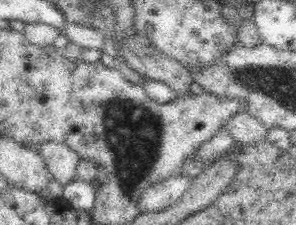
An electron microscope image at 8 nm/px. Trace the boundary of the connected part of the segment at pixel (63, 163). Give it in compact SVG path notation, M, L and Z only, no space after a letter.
M46 141L35 148L54 181L64 186L76 178L78 162L81 159L77 153L66 147L65 143Z

